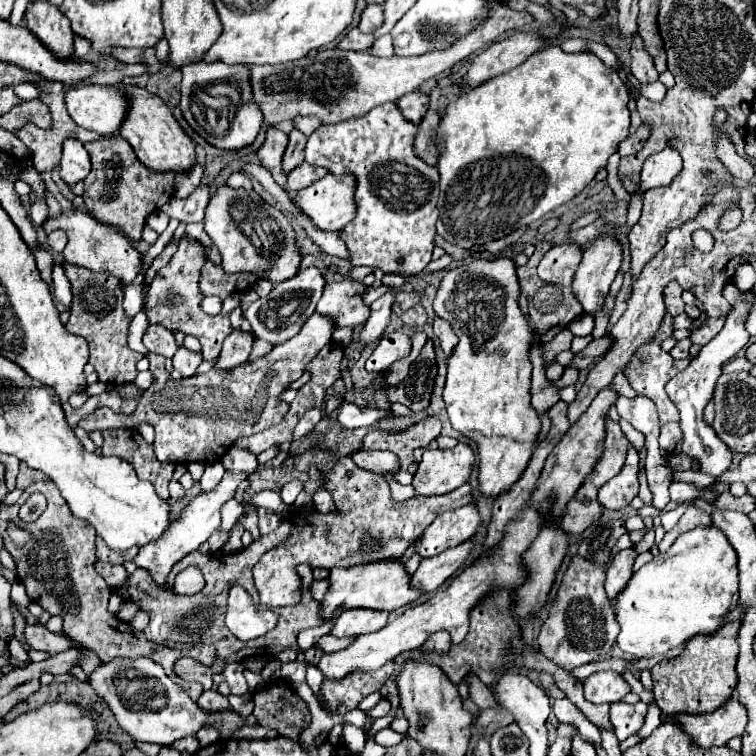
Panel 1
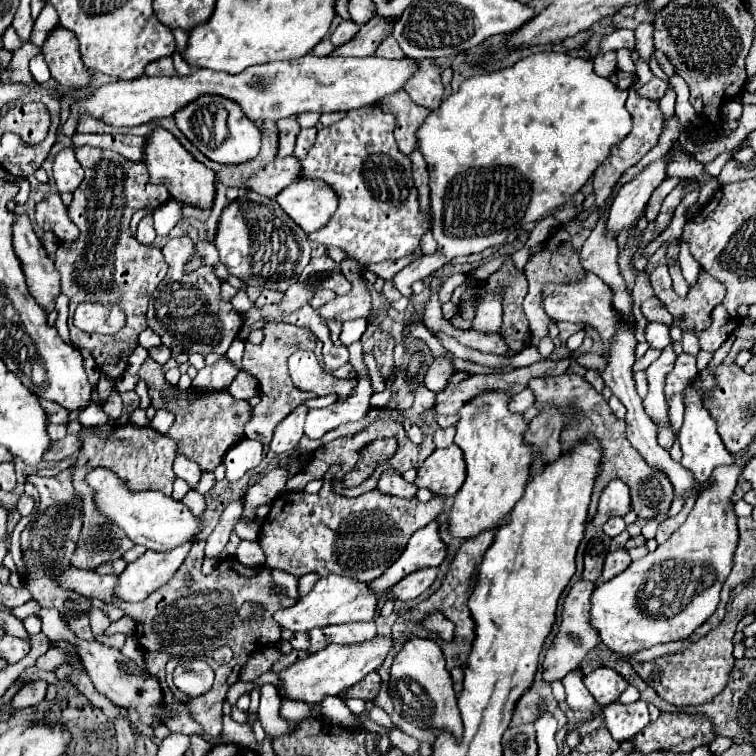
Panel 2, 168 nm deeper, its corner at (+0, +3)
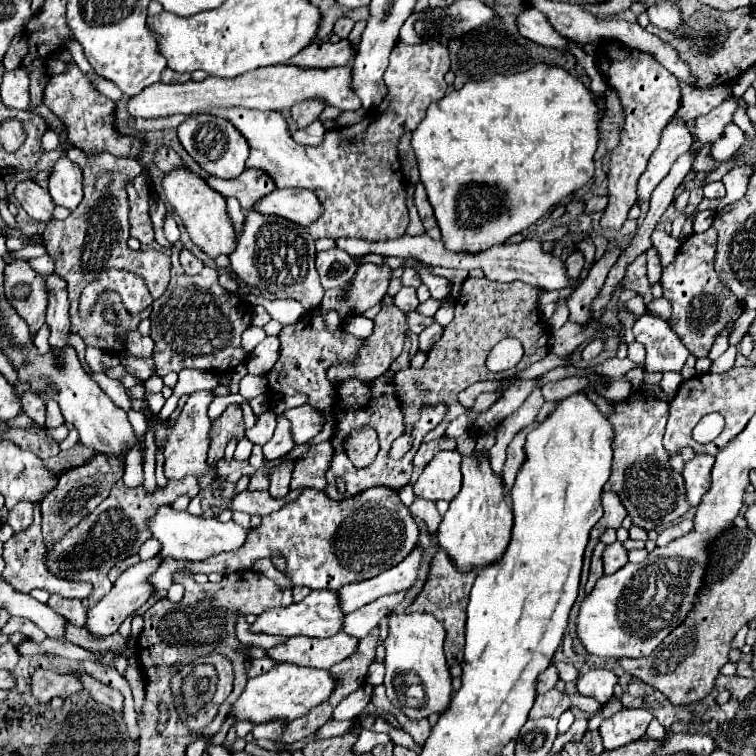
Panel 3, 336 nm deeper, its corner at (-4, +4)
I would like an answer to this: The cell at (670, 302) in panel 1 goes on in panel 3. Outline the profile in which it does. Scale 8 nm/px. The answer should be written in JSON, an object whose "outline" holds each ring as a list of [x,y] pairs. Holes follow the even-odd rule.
{"outline":[[[710,227],[704,233],[692,233],[688,235],[674,261],[662,271],[662,291],[664,297],[672,303],[672,315],[668,319],[668,325],[674,329],[674,333],[680,337],[680,341],[686,345],[690,355],[696,359],[706,357],[716,341],[716,337],[728,327],[728,335],[734,331],[734,323],[742,313],[738,297],[728,291],[714,269],[714,258],[716,253],[716,239],[718,233],[714,227]]]}

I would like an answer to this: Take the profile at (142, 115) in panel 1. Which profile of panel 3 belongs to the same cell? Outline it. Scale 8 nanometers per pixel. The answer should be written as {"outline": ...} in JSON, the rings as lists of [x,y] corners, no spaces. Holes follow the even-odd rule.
{"outline":[[[176,169],[176,173],[168,173],[164,177],[162,187],[166,201],[182,219],[194,245],[198,245],[210,259],[216,259],[218,255],[230,255],[232,249],[236,249],[236,233],[226,213],[226,199],[220,197],[214,189],[208,189],[208,185],[204,185],[204,181],[200,181],[198,175],[194,175],[188,169]]]}

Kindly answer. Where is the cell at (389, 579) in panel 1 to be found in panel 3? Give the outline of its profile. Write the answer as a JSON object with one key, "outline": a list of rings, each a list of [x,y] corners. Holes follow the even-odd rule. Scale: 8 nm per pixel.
{"outline":[[[310,591],[306,599],[300,603],[292,603],[288,607],[268,609],[256,617],[250,625],[252,633],[266,633],[266,635],[282,635],[282,637],[330,637],[332,633],[340,631],[340,621],[344,621],[344,613],[340,613],[340,603],[336,601],[336,591]]]}

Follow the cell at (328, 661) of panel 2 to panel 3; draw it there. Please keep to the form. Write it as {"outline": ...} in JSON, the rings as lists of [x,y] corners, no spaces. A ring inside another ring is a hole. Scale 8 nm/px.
{"outline":[[[276,665],[268,673],[262,673],[254,679],[248,679],[246,689],[236,699],[236,703],[230,709],[230,717],[234,717],[234,723],[238,721],[252,721],[258,723],[270,723],[270,721],[294,721],[308,713],[312,707],[320,705],[334,689],[334,677],[328,671],[320,669],[296,669],[296,665]]]}

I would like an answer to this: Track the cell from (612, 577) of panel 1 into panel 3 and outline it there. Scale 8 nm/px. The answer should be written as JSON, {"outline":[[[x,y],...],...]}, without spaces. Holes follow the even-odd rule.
{"outline":[[[616,541],[616,543],[612,543],[612,545],[608,545],[608,547],[604,549],[602,561],[604,561],[604,573],[606,573],[606,575],[612,575],[612,573],[616,573],[620,567],[626,565],[628,553],[626,553],[626,549],[622,547],[622,543]]]}

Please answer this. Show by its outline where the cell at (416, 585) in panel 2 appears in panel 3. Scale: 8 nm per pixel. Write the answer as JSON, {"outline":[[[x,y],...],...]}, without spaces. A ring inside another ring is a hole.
{"outline":[[[404,591],[400,593],[394,593],[394,595],[384,595],[380,599],[376,599],[374,603],[350,613],[344,617],[344,623],[342,623],[342,631],[348,633],[350,637],[356,637],[356,639],[362,639],[370,633],[370,629],[374,629],[380,619],[384,617],[384,613],[390,613],[398,607],[398,603],[404,599]]]}

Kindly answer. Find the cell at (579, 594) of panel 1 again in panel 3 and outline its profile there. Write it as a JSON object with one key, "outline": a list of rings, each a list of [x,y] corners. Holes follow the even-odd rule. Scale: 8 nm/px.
{"outline":[[[550,665],[544,673],[540,673],[540,677],[536,681],[536,693],[540,695],[540,693],[550,691],[556,685],[556,681],[558,681],[558,671],[556,671],[554,665]]]}

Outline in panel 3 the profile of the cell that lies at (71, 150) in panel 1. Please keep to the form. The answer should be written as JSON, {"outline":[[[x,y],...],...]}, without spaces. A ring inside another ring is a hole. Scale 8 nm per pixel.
{"outline":[[[60,157],[48,179],[48,193],[56,205],[74,211],[82,201],[82,173],[78,165]]]}

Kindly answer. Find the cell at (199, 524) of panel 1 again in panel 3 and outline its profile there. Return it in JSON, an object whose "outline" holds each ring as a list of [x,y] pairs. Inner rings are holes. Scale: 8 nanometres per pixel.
{"outline":[[[154,557],[154,559],[148,559],[148,561],[140,561],[138,565],[132,565],[130,569],[126,569],[126,571],[118,577],[118,581],[112,585],[112,591],[110,591],[96,607],[92,607],[92,609],[88,611],[88,619],[86,619],[84,629],[86,629],[92,637],[108,637],[108,635],[116,633],[118,627],[122,625],[122,621],[124,621],[132,611],[136,611],[138,607],[142,607],[142,605],[148,601],[148,597],[152,595],[154,587],[148,583],[148,577],[158,569],[160,561],[162,561],[160,557]]]}

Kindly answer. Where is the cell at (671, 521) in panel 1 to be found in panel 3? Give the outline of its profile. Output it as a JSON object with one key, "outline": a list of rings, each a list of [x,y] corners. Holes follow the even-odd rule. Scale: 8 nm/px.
{"outline":[[[696,455],[684,467],[684,481],[688,491],[688,501],[692,507],[700,505],[704,493],[710,489],[710,471],[714,467],[714,457],[710,455]]]}

